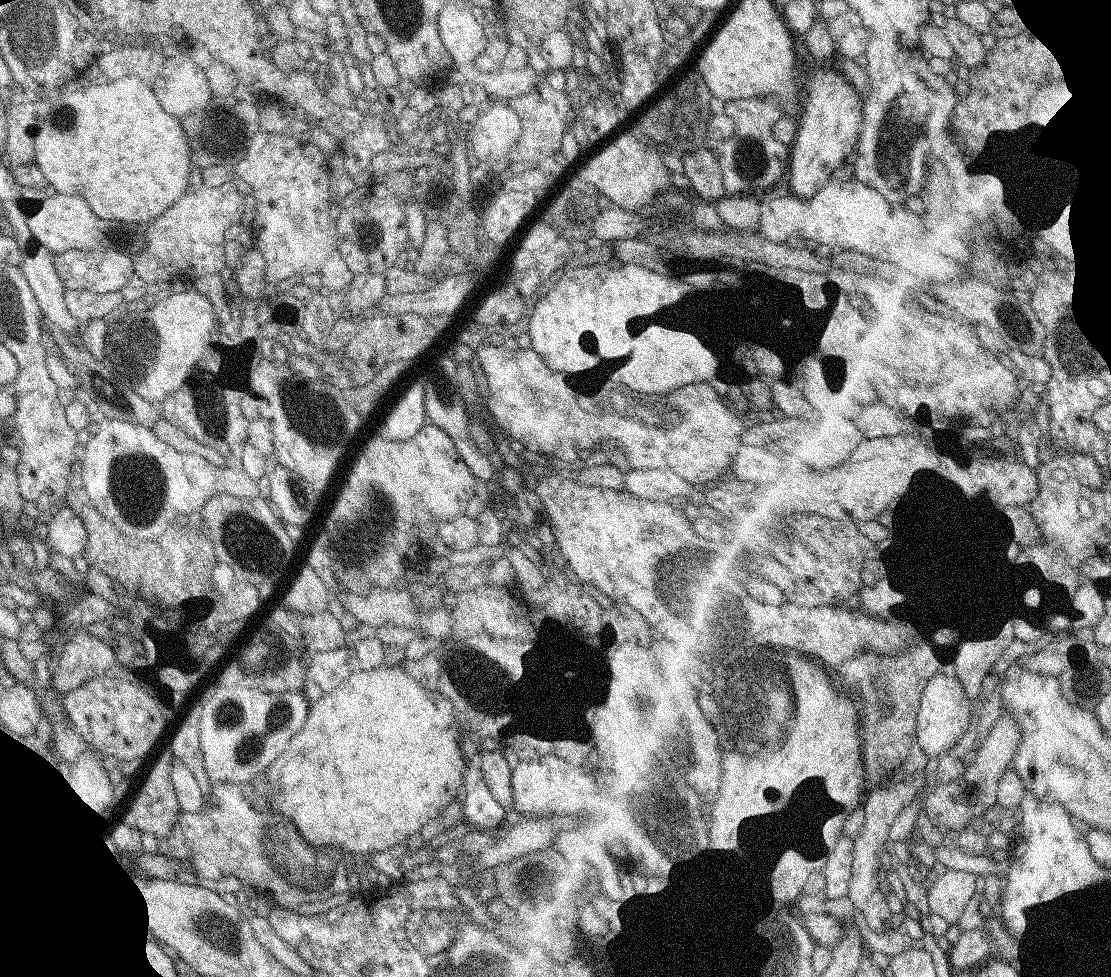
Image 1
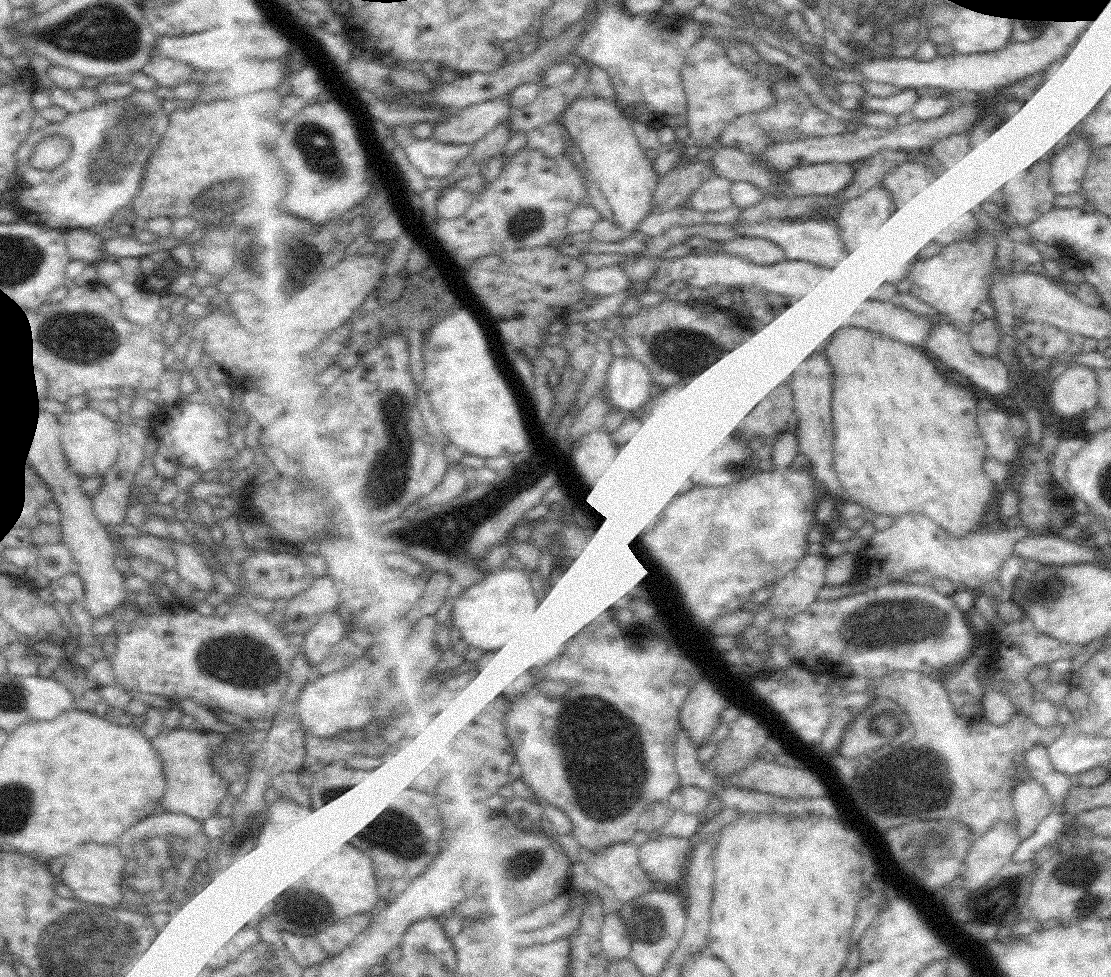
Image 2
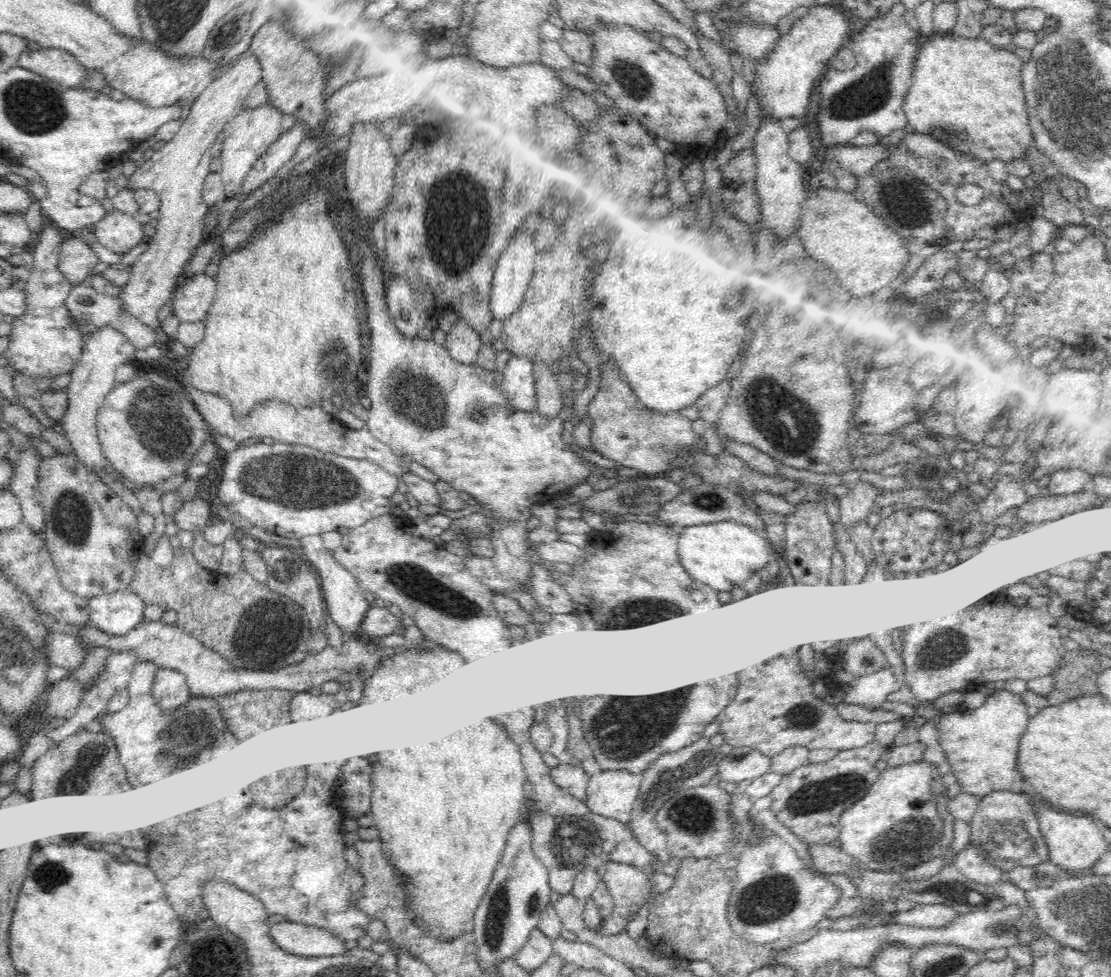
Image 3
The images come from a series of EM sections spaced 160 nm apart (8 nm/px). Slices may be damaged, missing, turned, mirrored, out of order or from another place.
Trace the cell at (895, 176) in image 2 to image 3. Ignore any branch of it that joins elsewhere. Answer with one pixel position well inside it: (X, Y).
(178, 171)

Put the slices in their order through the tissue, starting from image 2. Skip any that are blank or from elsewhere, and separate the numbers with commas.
2, 3, 1

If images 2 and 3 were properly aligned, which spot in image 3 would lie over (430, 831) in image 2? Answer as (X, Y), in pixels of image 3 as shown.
(779, 793)

